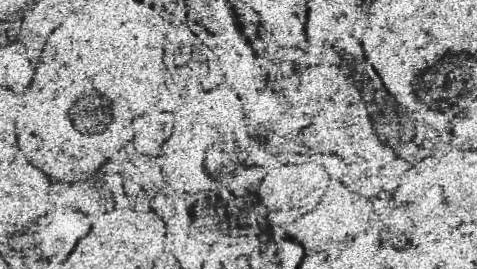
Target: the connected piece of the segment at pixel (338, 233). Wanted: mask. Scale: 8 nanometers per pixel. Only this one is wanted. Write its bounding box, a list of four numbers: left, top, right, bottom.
[288,178,370,242]

